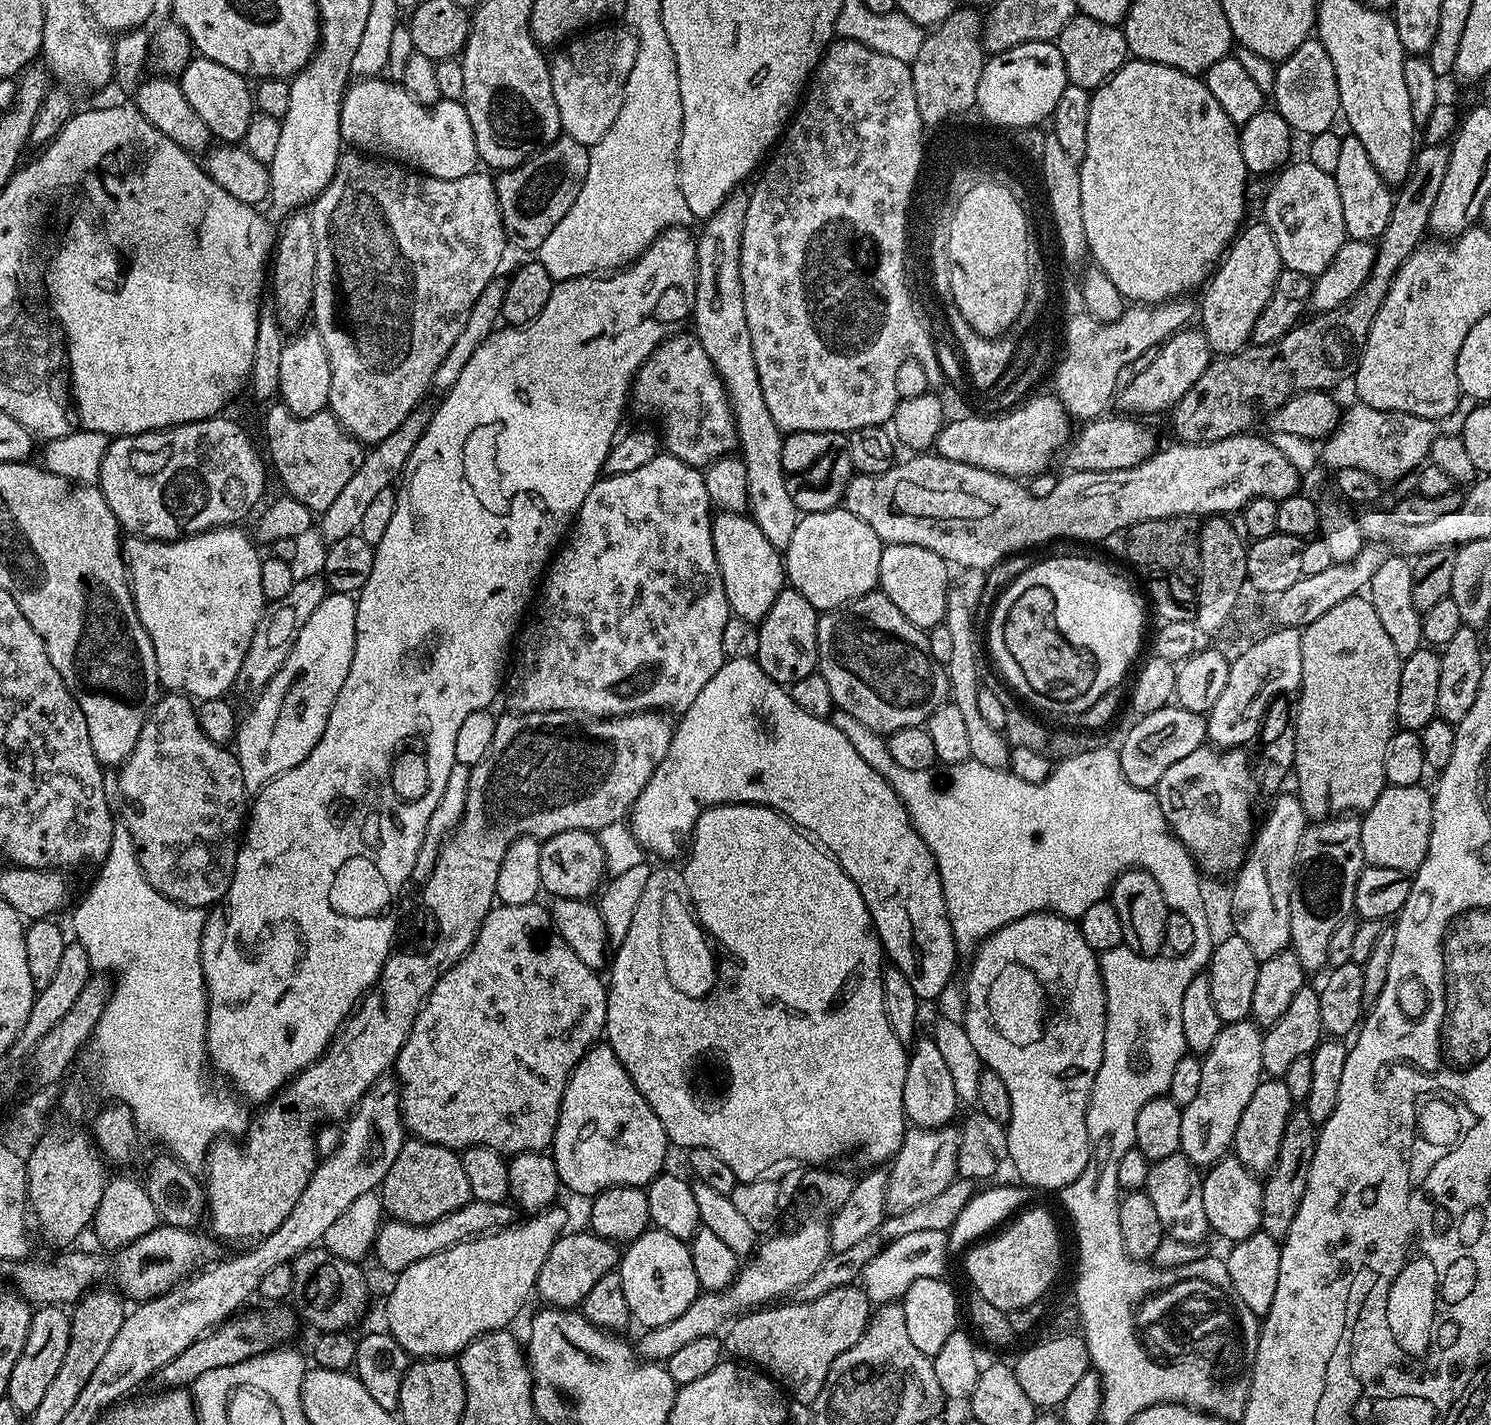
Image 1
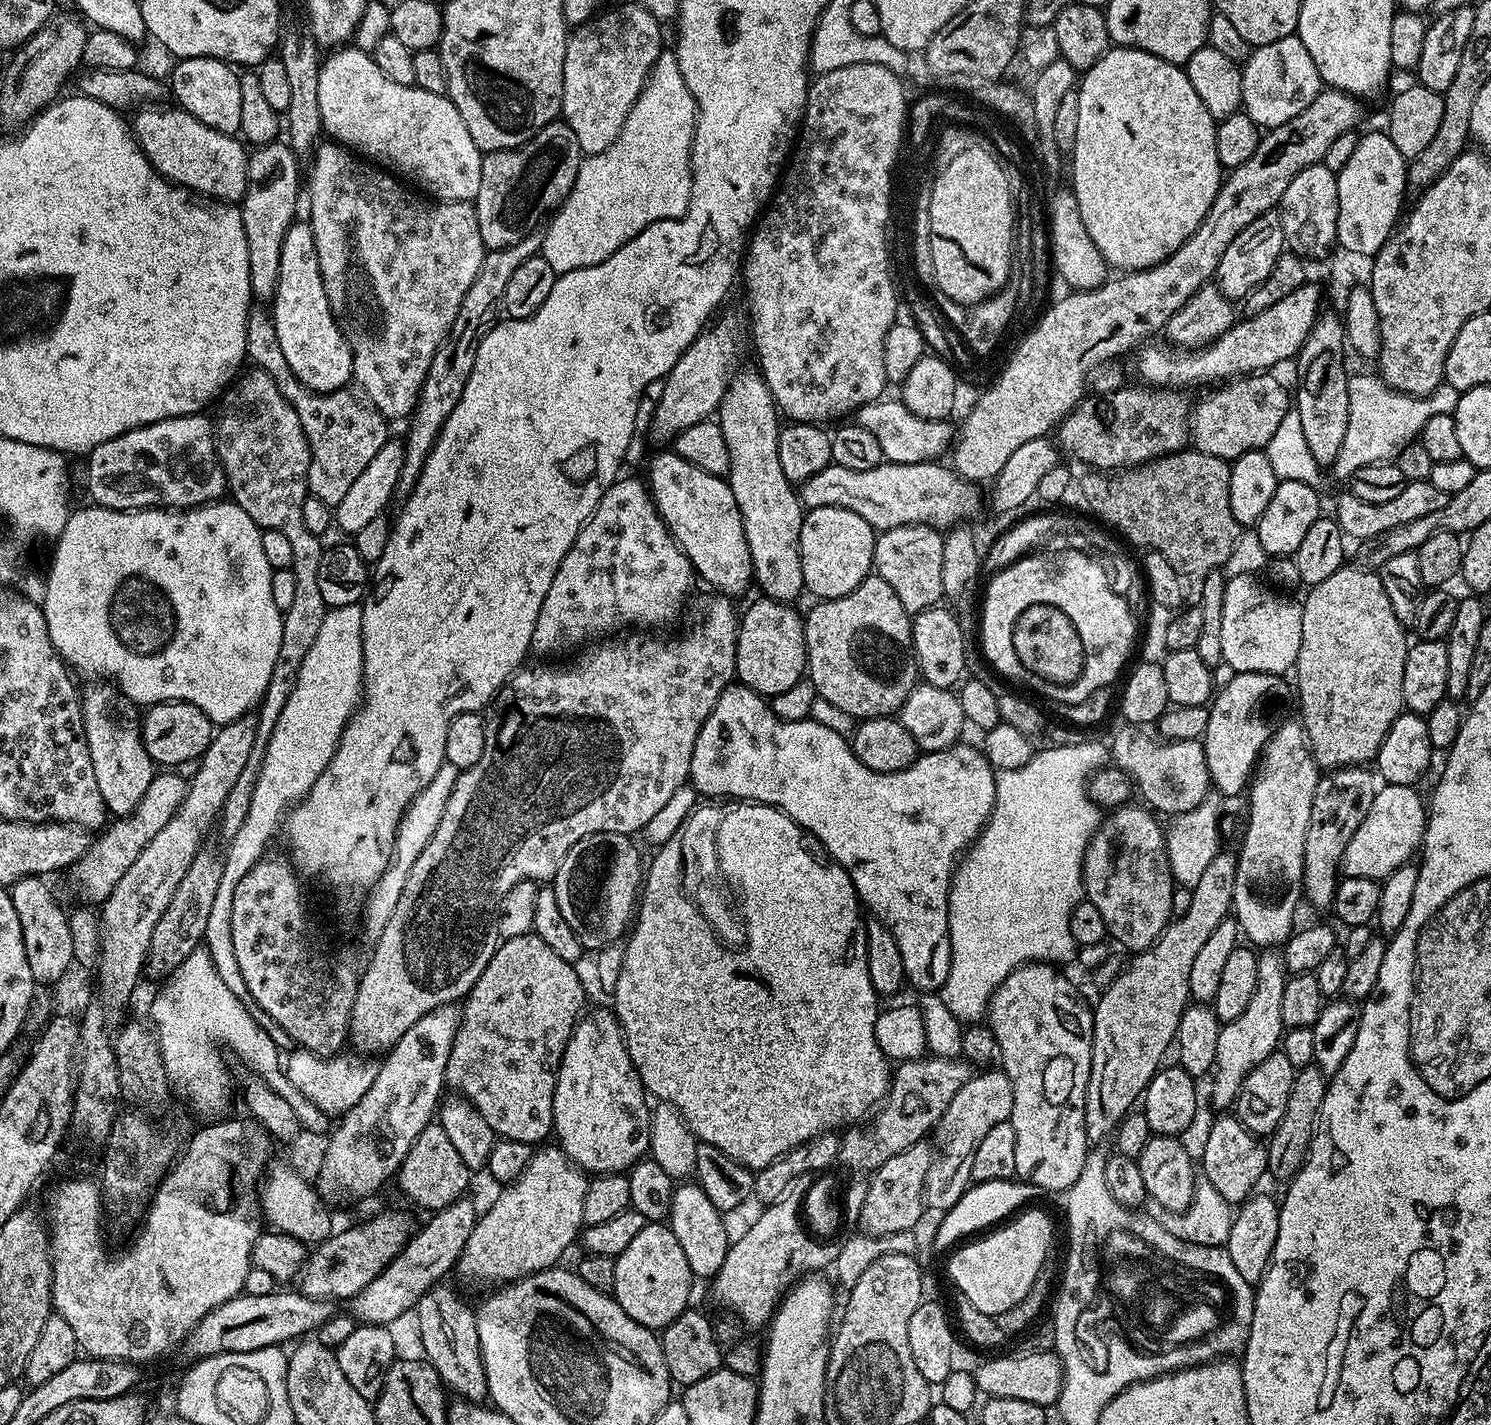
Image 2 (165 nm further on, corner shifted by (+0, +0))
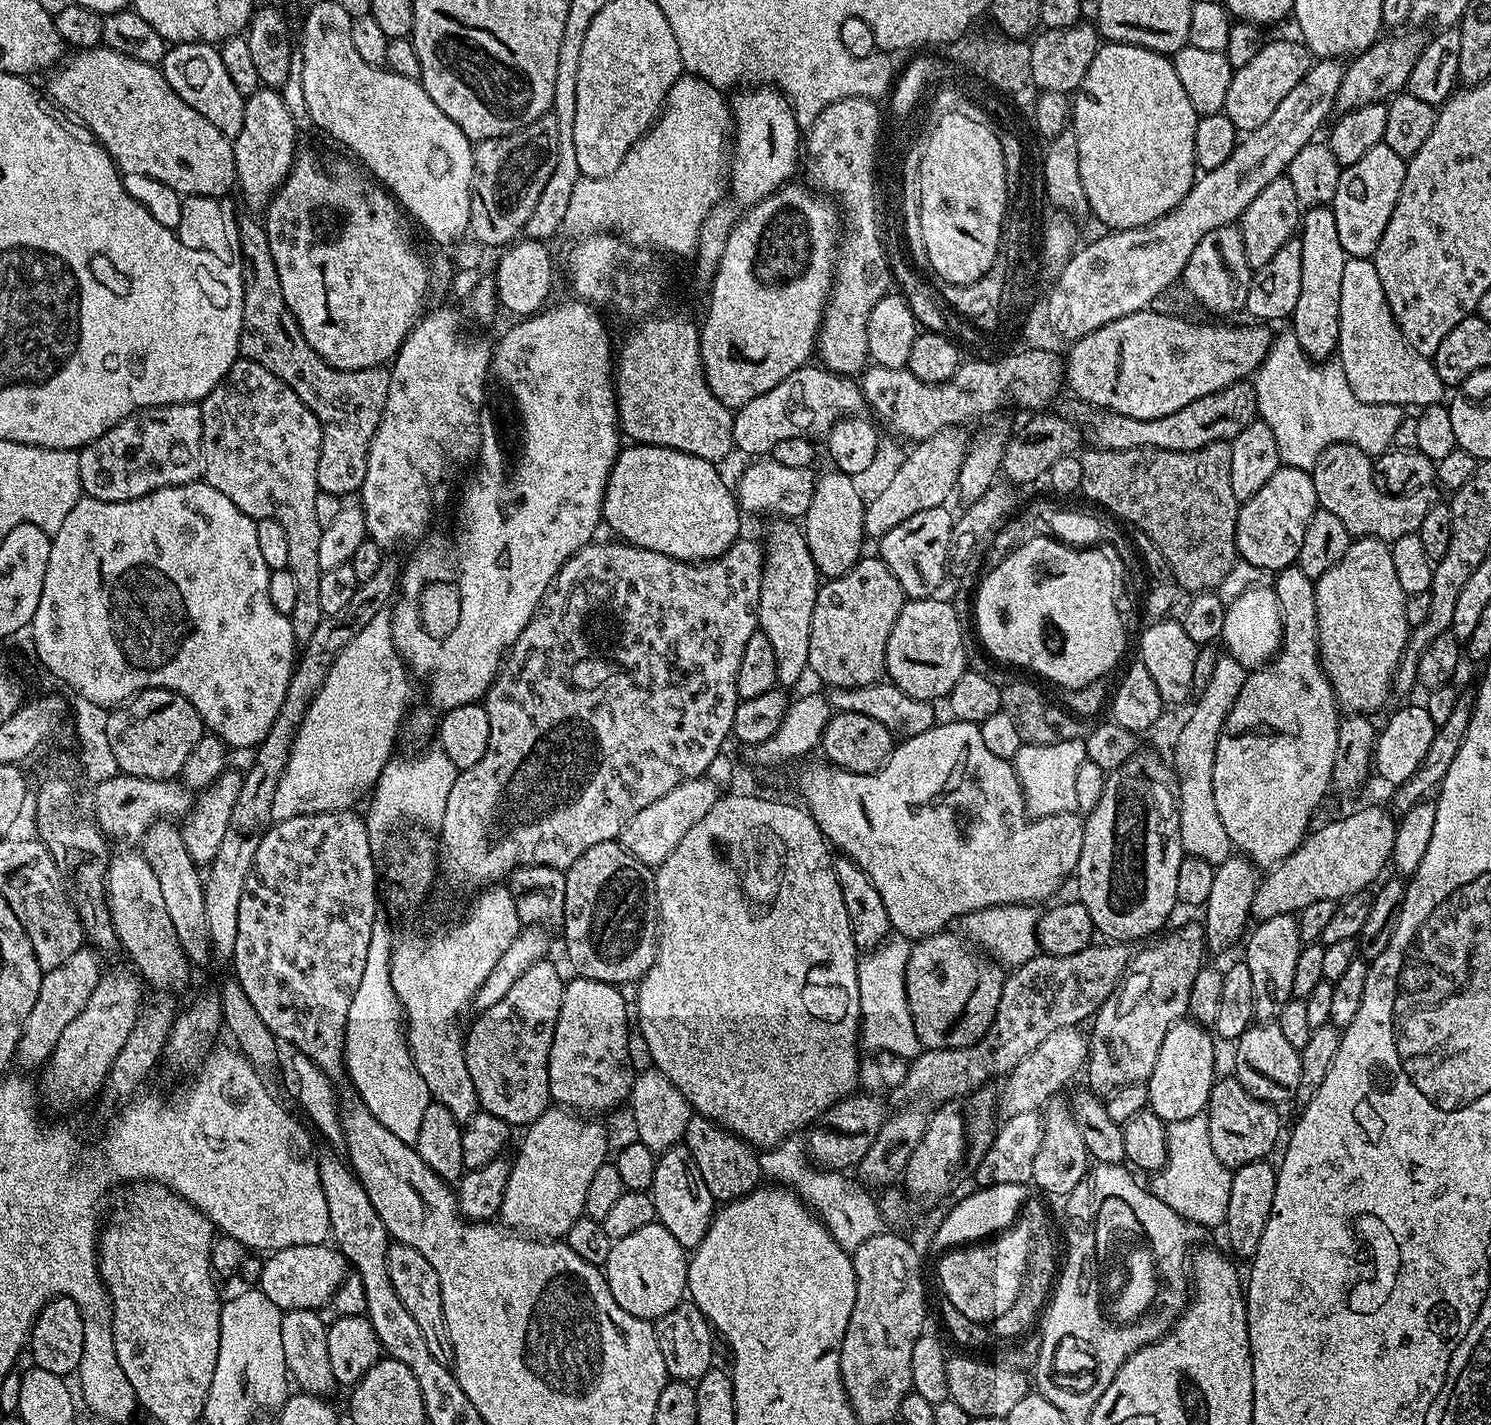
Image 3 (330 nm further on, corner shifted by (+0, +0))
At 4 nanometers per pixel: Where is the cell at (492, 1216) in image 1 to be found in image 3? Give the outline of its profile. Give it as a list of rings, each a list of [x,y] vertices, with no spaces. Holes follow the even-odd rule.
[[[328,1242],[277,1248],[269,1256],[272,1257],[264,1260],[258,1287],[283,1313],[318,1310],[332,1297],[334,1290],[338,1290],[338,1286],[350,1272],[350,1265],[339,1248]]]

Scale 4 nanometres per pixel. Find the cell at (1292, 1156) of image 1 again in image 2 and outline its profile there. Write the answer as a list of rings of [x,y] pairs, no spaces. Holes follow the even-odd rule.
[[[1315,1066],[1297,1071],[1294,1082],[1290,1086],[1290,1098],[1286,1101],[1286,1114],[1282,1114],[1282,1122],[1278,1122],[1278,1126],[1266,1140],[1269,1177],[1291,1182],[1303,1166],[1304,1159],[1308,1156],[1308,1148],[1312,1145],[1312,1136],[1316,1132],[1328,1081],[1329,1077],[1325,1076],[1324,1071]]]

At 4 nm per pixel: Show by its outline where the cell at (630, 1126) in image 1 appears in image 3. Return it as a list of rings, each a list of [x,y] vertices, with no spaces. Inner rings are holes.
[[[584,976],[569,979],[564,985],[562,1010],[554,1026],[554,1042],[550,1046],[548,1081],[550,1094],[557,1105],[580,1114],[600,1114],[608,1112],[627,1101],[632,1091],[634,1071],[628,1061],[628,1020],[630,1024],[630,1004],[624,1001],[619,987],[606,982],[588,980]]]

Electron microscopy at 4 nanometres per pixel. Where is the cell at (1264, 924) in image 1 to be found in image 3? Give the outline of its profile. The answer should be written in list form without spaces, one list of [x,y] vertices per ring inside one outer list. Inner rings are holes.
[[[1299,566],[1281,568],[1274,576],[1274,589],[1277,601],[1280,604],[1281,622],[1283,632],[1281,634],[1280,647],[1276,655],[1259,668],[1249,671],[1246,682],[1242,686],[1242,694],[1238,694],[1238,702],[1230,710],[1230,714],[1224,719],[1224,725],[1218,738],[1218,746],[1214,754],[1214,807],[1218,810],[1218,818],[1222,818],[1222,826],[1226,826],[1226,834],[1232,840],[1232,847],[1237,853],[1243,854],[1261,869],[1268,870],[1287,858],[1310,831],[1308,823],[1320,804],[1320,799],[1330,792],[1332,782],[1332,771],[1334,770],[1334,754],[1338,750],[1338,726],[1341,717],[1336,716],[1338,705],[1332,684],[1320,665],[1320,643],[1316,633],[1316,585],[1306,574],[1302,574]]]

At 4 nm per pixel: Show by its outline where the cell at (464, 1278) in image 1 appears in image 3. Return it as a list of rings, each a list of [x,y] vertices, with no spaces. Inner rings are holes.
[[[549,1106],[534,1123],[527,1125],[525,1132],[528,1133],[520,1144],[520,1153],[512,1160],[510,1182],[506,1182],[506,1198],[502,1198],[500,1207],[499,1219],[509,1229],[536,1238],[567,1237],[570,1226],[584,1215],[586,1186],[590,1186],[598,1166],[609,1159],[608,1132],[596,1120],[599,1119],[573,1114],[563,1106]]]

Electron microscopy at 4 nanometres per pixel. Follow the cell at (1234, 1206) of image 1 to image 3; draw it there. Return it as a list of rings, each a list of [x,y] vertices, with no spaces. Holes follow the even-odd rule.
[[[1234,1078],[1217,1079],[1212,1085],[1206,1115],[1210,1122],[1210,1146],[1226,1167],[1233,1170],[1246,1166],[1255,1160],[1271,1157],[1272,1147],[1280,1136],[1280,1116],[1277,1105],[1254,1098]]]

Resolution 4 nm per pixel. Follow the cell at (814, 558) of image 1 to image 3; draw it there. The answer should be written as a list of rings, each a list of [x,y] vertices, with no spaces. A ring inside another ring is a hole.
[[[829,470],[828,473],[817,475],[816,489],[814,498],[810,498],[810,510],[802,518],[802,531],[810,554],[814,558],[814,566],[820,572],[821,577],[831,578],[846,574],[856,563],[862,559],[862,553],[865,551],[864,543],[866,537],[864,534],[864,505],[865,497],[860,497],[860,492],[856,489],[857,481],[853,477],[846,475],[845,472]]]

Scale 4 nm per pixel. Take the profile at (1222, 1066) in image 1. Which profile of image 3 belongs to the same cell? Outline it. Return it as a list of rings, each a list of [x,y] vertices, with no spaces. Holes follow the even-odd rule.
[[[1292,914],[1259,921],[1247,933],[1243,959],[1250,970],[1250,979],[1254,982],[1254,1017],[1257,1021],[1279,1021],[1282,1006],[1294,998],[1294,969],[1301,947],[1296,916]]]

